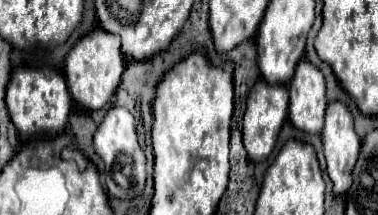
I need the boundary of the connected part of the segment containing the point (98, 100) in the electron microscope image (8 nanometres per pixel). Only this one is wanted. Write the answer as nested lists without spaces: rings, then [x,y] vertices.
[[[94,29],[90,35],[82,37],[66,57],[66,83],[70,95],[88,111],[102,109],[112,99],[116,87],[120,85],[124,67],[126,67],[126,59],[120,49],[120,37],[104,29]]]

